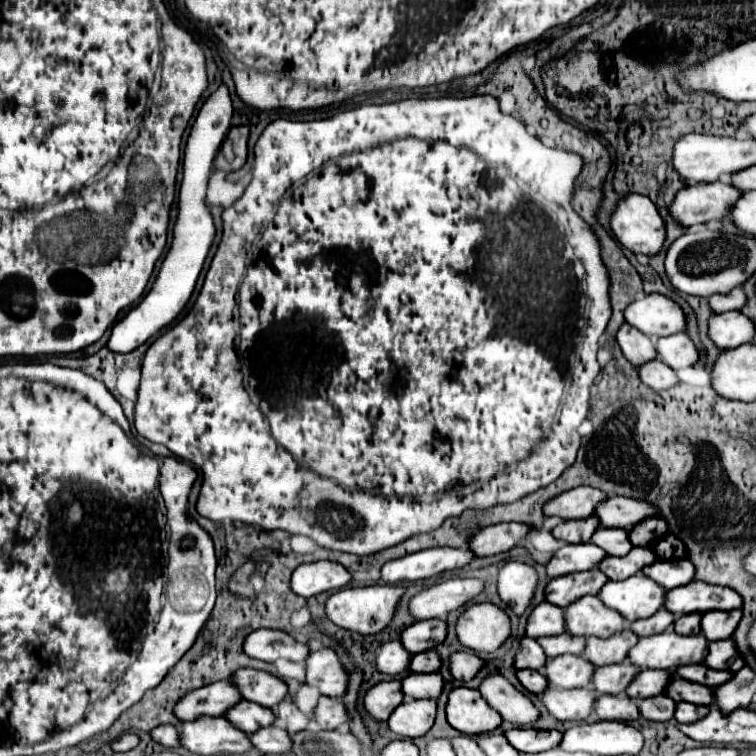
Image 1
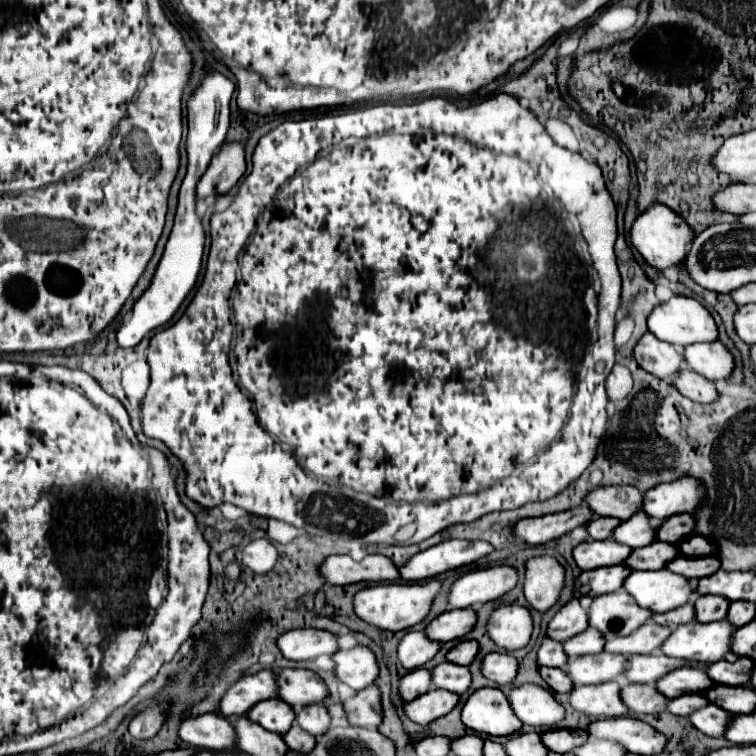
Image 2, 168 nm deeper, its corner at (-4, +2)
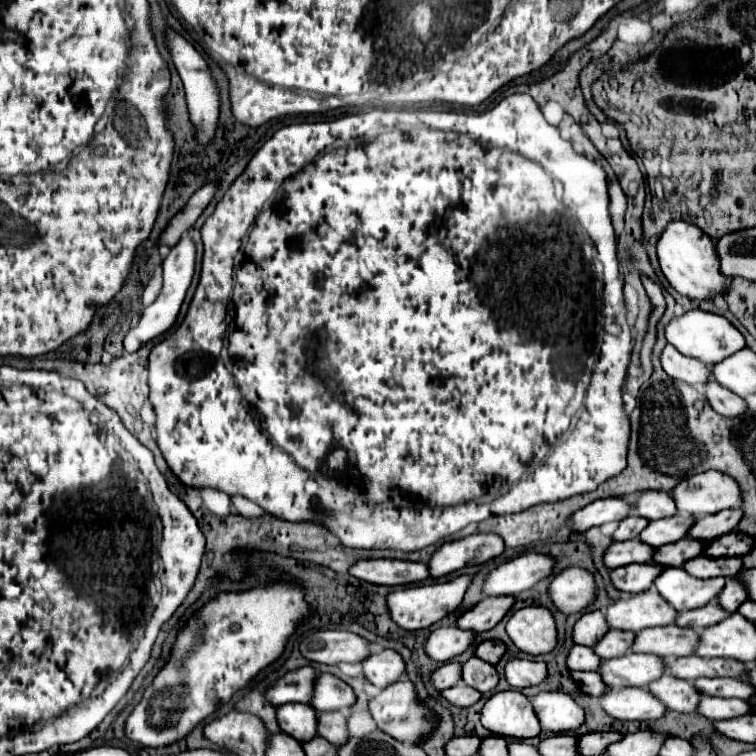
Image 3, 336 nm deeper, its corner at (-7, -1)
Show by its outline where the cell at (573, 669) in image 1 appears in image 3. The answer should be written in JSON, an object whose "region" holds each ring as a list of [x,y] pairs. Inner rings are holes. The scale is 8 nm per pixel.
{"region":[[[627,653],[603,661],[599,673],[609,687],[647,687],[665,673],[665,659],[659,655]]]}

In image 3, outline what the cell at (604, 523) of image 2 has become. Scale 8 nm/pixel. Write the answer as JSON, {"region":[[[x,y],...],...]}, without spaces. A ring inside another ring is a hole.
{"region":[[[627,517],[621,521],[619,529],[613,533],[615,541],[627,541],[627,539],[635,539],[639,535],[639,531],[643,531],[643,527],[647,527],[647,519],[639,519],[639,517]]]}

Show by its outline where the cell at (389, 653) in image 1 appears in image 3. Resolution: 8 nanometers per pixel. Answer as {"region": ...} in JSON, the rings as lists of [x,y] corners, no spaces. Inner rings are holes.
{"region":[[[439,627],[431,631],[425,639],[425,651],[433,661],[449,661],[461,655],[477,637],[475,631],[461,631],[459,627]]]}

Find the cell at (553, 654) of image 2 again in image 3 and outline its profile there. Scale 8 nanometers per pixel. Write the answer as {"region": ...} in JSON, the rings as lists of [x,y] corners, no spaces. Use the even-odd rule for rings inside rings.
{"region":[[[575,645],[567,655],[567,667],[571,671],[597,671],[599,665],[601,661],[595,655],[595,651],[585,645]]]}

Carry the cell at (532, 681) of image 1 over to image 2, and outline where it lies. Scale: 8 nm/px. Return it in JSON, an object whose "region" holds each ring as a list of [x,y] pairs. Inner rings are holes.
{"region":[[[542,666],[542,668],[538,668],[538,672],[554,692],[570,692],[572,682],[560,668],[544,668]]]}

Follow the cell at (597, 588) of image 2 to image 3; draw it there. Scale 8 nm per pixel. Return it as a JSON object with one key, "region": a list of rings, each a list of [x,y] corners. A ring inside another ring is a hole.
{"region":[[[653,563],[625,565],[611,571],[611,581],[619,591],[641,593],[653,585],[653,579],[657,579],[663,569],[665,567],[655,567]]]}

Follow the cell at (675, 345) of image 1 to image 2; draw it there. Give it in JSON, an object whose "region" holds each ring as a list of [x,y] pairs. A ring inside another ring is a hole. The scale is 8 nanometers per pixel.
{"region":[[[700,342],[682,348],[684,362],[698,374],[710,380],[728,378],[734,368],[734,360],[722,342]]]}

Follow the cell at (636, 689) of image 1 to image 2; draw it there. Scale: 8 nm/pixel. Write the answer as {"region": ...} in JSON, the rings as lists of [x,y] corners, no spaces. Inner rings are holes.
{"region":[[[686,664],[682,668],[676,668],[674,672],[668,672],[660,680],[656,680],[654,686],[662,696],[676,698],[682,694],[704,692],[708,686],[712,686],[712,680],[708,680],[704,670],[698,670]]]}

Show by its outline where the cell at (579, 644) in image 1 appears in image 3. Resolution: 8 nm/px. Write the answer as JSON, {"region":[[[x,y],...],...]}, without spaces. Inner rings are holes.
{"region":[[[611,629],[603,639],[597,641],[597,645],[593,649],[601,659],[611,659],[611,657],[625,655],[631,649],[633,641],[635,641],[635,633]]]}

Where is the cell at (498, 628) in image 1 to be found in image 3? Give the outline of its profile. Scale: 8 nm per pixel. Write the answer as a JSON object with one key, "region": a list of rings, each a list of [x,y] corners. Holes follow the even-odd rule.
{"region":[[[525,607],[513,613],[507,623],[511,641],[529,655],[551,653],[557,645],[555,615],[547,607]]]}

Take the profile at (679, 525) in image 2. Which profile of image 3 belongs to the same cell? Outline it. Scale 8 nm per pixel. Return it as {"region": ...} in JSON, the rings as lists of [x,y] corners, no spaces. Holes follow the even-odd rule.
{"region":[[[725,509],[715,515],[707,515],[707,517],[695,521],[695,525],[689,529],[689,537],[701,539],[701,541],[717,539],[725,533],[731,533],[735,523],[739,523],[741,517],[743,517],[743,511],[739,511],[739,509]]]}

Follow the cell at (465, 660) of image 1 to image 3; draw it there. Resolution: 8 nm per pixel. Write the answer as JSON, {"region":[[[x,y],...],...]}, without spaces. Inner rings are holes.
{"region":[[[513,659],[505,667],[505,679],[515,689],[539,685],[545,681],[545,677],[547,677],[547,665],[543,661]]]}

